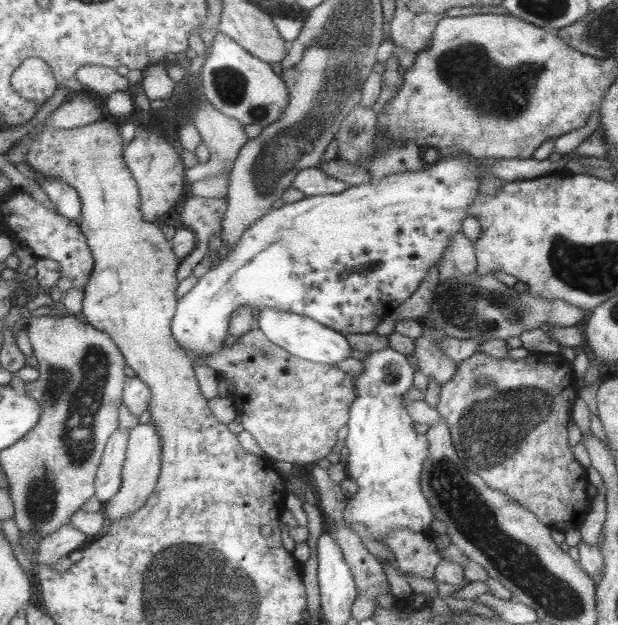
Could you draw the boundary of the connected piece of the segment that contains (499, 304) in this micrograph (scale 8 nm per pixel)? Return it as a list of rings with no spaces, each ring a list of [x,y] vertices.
[[[477,272],[462,275],[452,280],[452,283],[441,283],[439,280],[431,308],[421,321],[427,325],[437,325],[446,336],[459,340],[467,340],[470,336],[482,343],[493,339],[520,337],[524,331],[539,329],[544,322],[553,328],[569,328],[568,326],[582,325],[587,321],[587,312],[560,298],[546,300],[533,296],[528,290],[517,293],[514,287],[499,282],[492,273],[485,277],[477,275]]]

